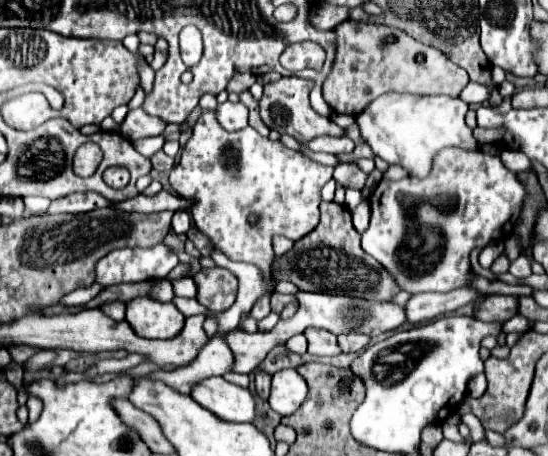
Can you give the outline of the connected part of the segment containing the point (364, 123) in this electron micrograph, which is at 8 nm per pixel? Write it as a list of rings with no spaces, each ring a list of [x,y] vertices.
[[[387,92],[367,104],[355,118],[361,138],[371,146],[375,156],[381,156],[387,164],[399,164],[411,172],[411,176],[425,178],[431,170],[431,162],[437,150],[447,146],[459,146],[465,150],[477,150],[479,144],[465,124],[469,106],[461,98],[449,96],[415,96]]]

